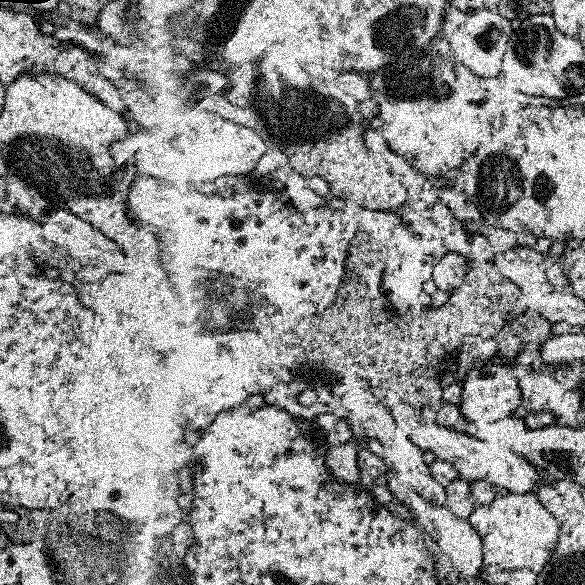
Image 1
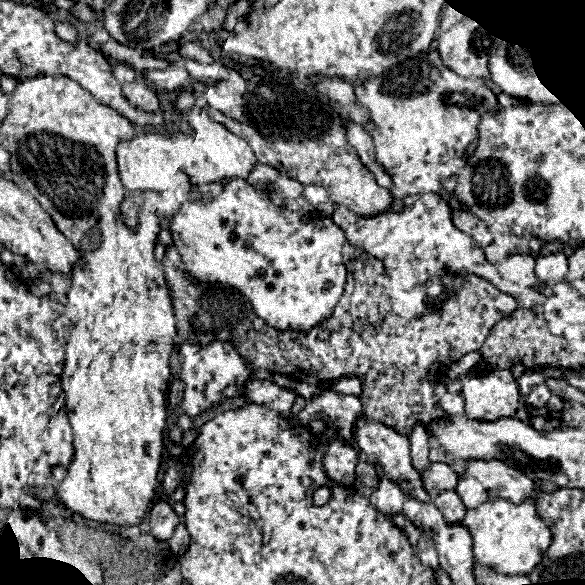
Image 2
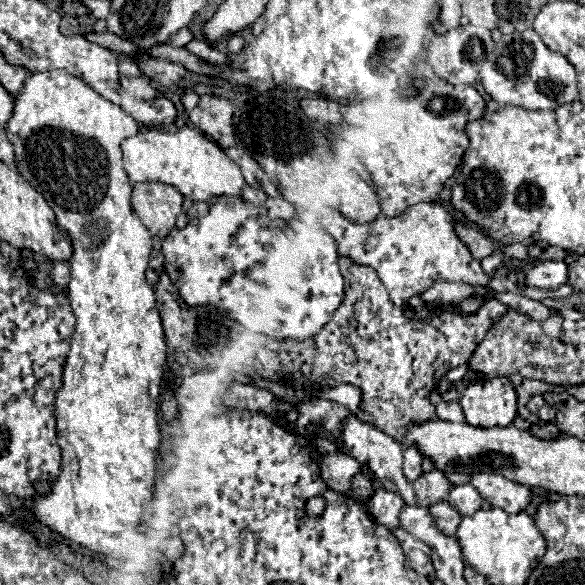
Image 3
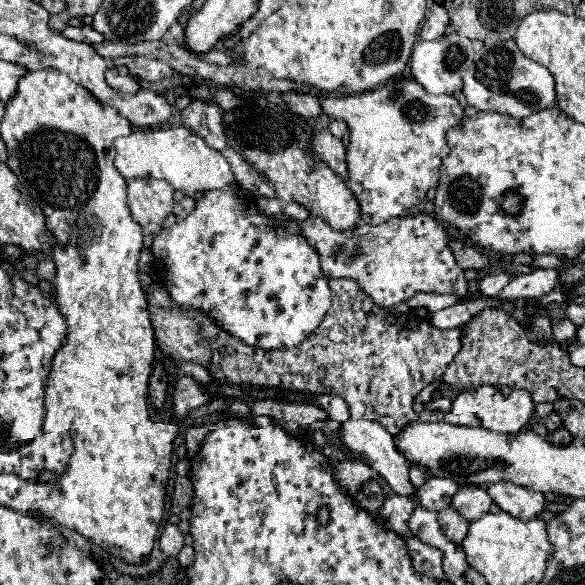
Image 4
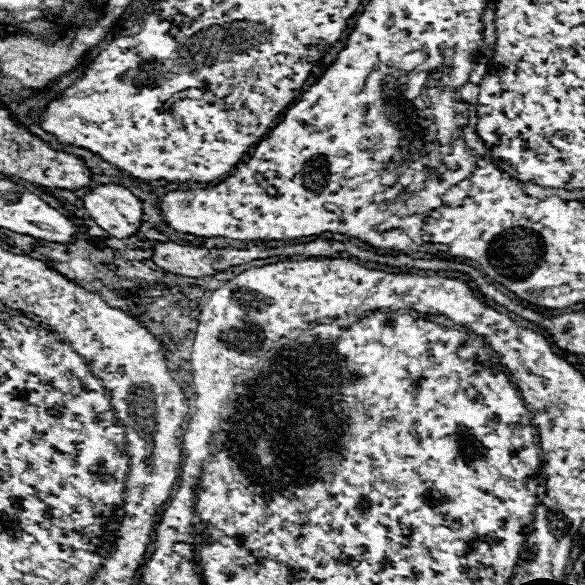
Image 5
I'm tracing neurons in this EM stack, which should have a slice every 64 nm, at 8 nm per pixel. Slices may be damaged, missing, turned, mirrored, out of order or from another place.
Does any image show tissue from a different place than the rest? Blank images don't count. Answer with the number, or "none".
5

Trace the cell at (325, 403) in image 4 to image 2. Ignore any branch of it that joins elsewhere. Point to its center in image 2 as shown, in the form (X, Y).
(351, 385)

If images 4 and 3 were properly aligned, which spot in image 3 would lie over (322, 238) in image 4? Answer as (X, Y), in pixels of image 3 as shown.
(335, 229)

